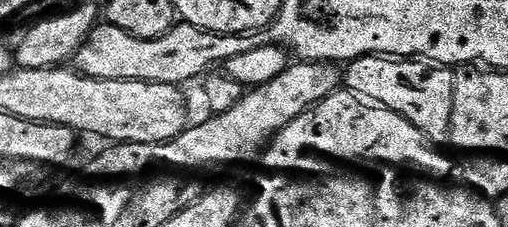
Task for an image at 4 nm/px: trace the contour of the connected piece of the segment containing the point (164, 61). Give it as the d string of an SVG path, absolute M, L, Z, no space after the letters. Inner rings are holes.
M180 21L156 38L139 38L136 34L110 24L96 24L73 55L79 73L94 78L124 78L142 82L184 84L190 78L206 75L214 62L225 64L245 49L238 34L214 34L188 22Z

